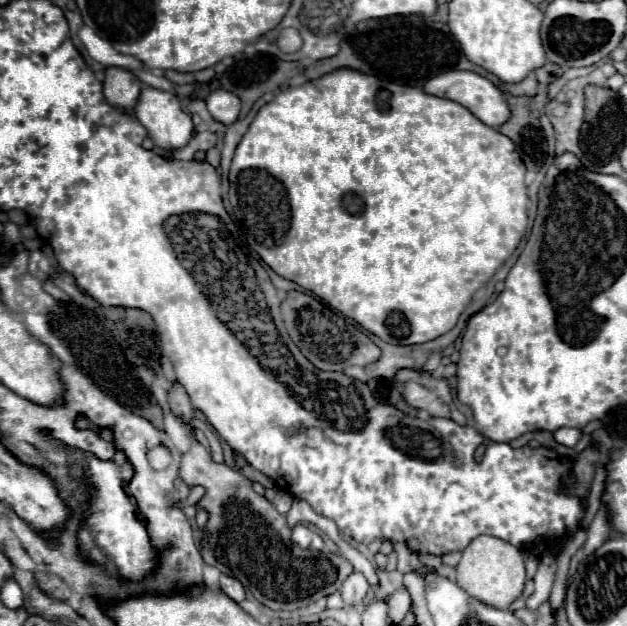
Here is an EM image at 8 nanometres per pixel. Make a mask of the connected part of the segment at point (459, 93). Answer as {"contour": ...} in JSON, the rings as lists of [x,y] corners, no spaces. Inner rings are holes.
{"contour":[[[445,70],[443,74],[437,74],[437,76],[429,78],[425,82],[423,90],[427,94],[459,102],[461,106],[465,106],[469,112],[473,112],[473,116],[477,116],[487,126],[495,126],[497,128],[497,126],[505,124],[509,120],[509,116],[511,116],[509,106],[505,102],[505,96],[501,94],[501,90],[497,86],[493,86],[493,82],[489,82],[487,78],[483,78],[483,76],[472,71]]]}

